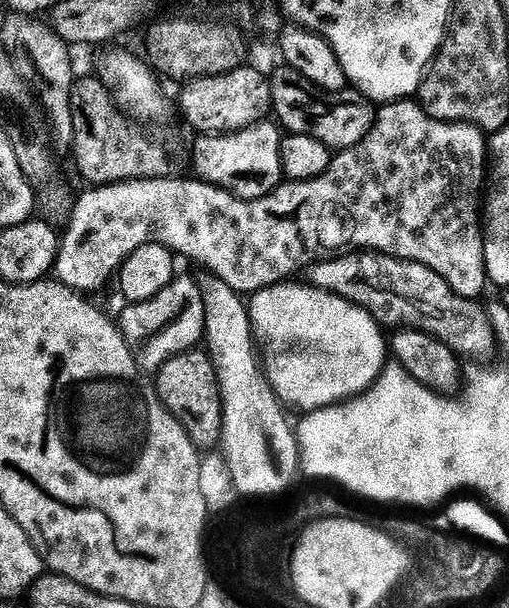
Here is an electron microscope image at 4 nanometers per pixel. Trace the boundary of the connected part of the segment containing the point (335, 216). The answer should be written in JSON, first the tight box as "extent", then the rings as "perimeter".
{"extent":[55,101,487,300],"perimeter":[[[394,101],[384,104],[376,112],[373,128],[354,147],[348,147],[346,151],[334,154],[329,160],[329,168],[323,174],[314,179],[304,179],[301,183],[292,181],[282,182],[281,186],[274,189],[270,195],[264,195],[262,199],[239,199],[231,192],[222,190],[221,187],[213,187],[196,177],[190,179],[169,179],[170,177],[158,177],[155,179],[129,179],[126,183],[110,183],[97,185],[74,202],[71,207],[73,216],[69,219],[69,228],[60,236],[57,248],[57,262],[55,264],[55,278],[58,283],[67,285],[72,291],[89,293],[100,283],[105,283],[109,275],[105,271],[120,268],[125,258],[135,253],[137,247],[144,243],[162,243],[170,251],[178,256],[186,255],[197,263],[202,263],[210,272],[210,276],[223,280],[232,291],[238,293],[252,293],[261,291],[264,287],[274,287],[276,283],[283,283],[294,278],[293,275],[300,267],[308,268],[318,261],[328,260],[334,253],[345,253],[350,249],[364,249],[366,252],[378,252],[382,255],[390,255],[396,259],[405,259],[409,263],[427,265],[459,297],[464,299],[480,300],[481,294],[487,288],[487,276],[485,273],[485,232],[483,230],[483,192],[487,187],[487,139],[477,127],[470,123],[444,123],[431,118],[416,101]]]}

